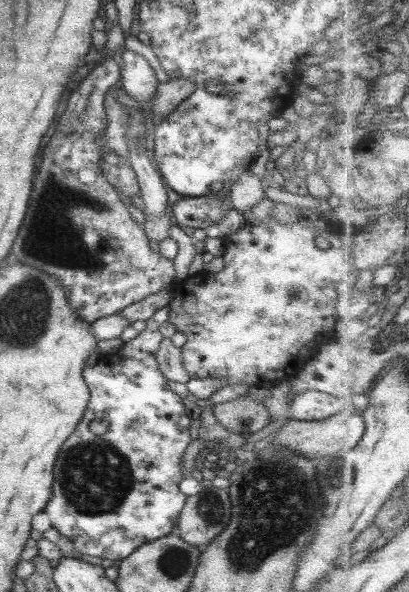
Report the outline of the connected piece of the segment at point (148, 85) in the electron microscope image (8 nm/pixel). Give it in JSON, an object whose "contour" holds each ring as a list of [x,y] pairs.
{"contour":[[[125,50],[120,57],[123,61],[120,69],[121,88],[146,113],[158,84],[153,69],[135,52]]]}

